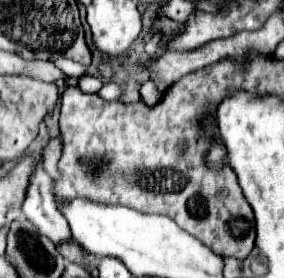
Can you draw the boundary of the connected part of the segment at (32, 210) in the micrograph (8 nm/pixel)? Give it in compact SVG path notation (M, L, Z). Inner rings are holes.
M42 166L34 172L34 178L30 180L30 190L26 192L26 202L22 206L26 218L38 228L38 232L46 238L50 238L56 246L70 244L72 234L66 218L58 212L54 198L52 198L52 180L46 176Z

